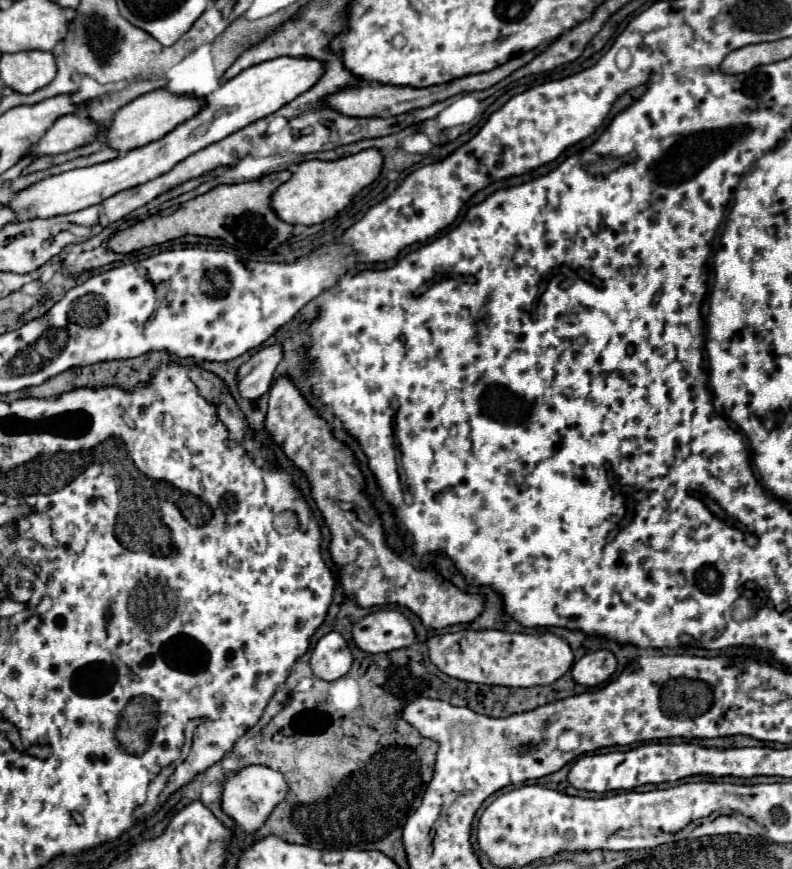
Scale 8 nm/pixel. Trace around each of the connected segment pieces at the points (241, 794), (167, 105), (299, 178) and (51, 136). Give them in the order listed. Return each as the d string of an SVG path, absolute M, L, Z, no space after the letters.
M248 766L224 782L222 810L234 820L236 830L244 834L252 834L264 826L272 810L284 800L286 792L288 792L288 786L280 772L266 766Z
M154 90L150 94L144 94L136 100L132 100L130 104L122 106L114 114L112 124L106 132L106 142L110 148L114 148L118 152L130 152L134 148L160 140L164 134L168 134L168 130L172 130L172 126L176 126L176 122L184 122L184 118L192 118L192 114L196 114L196 110L200 110L200 98L174 96L166 90Z
M368 148L354 156L340 158L334 162L322 162L322 160L300 162L296 172L290 176L290 180L280 184L272 192L270 206L276 212L276 216L286 224L304 224L304 226L320 224L336 216L340 210L344 210L364 186L368 186L378 178L382 160L384 158L380 150Z
M76 114L60 116L46 134L30 146L30 156L46 156L46 154L62 154L82 146L84 142L92 142L98 128L88 118L78 118Z

